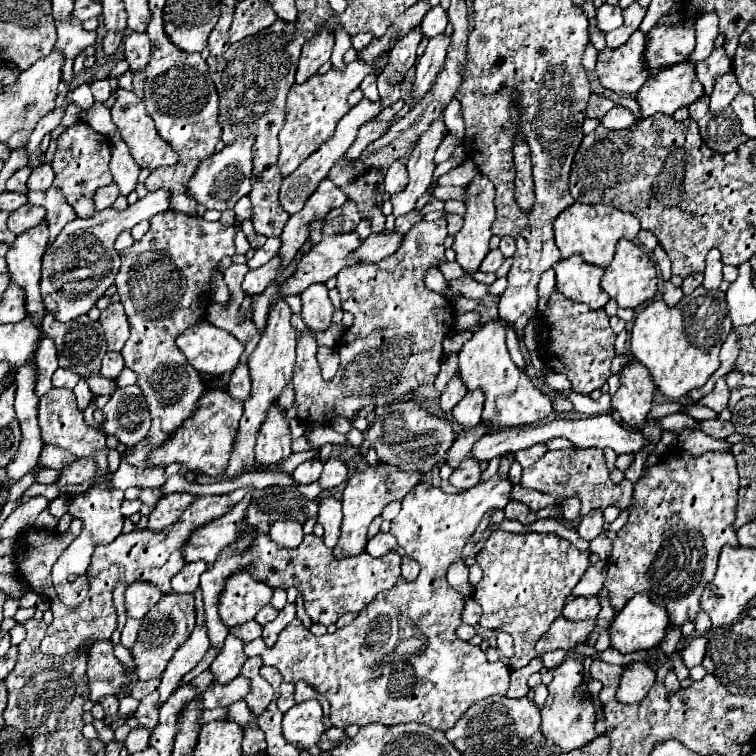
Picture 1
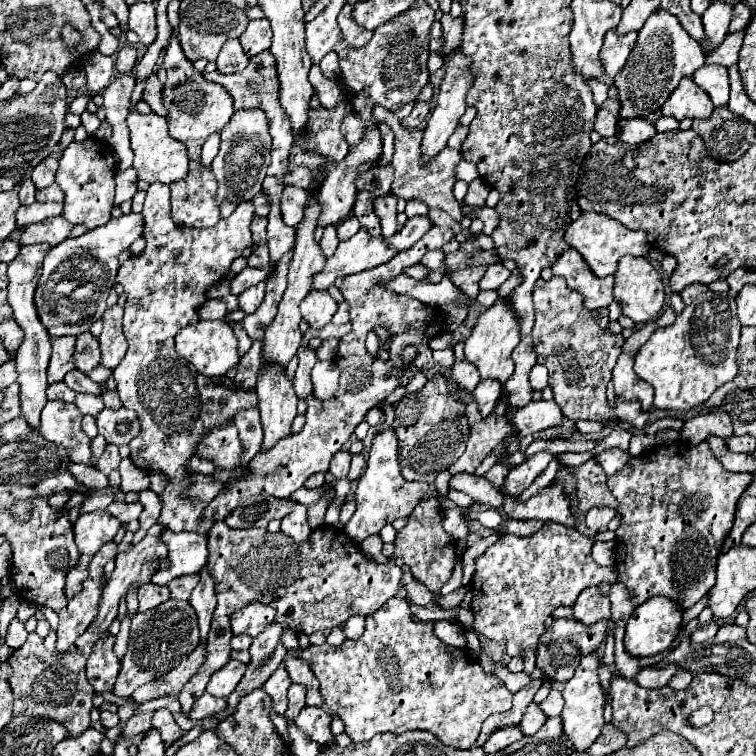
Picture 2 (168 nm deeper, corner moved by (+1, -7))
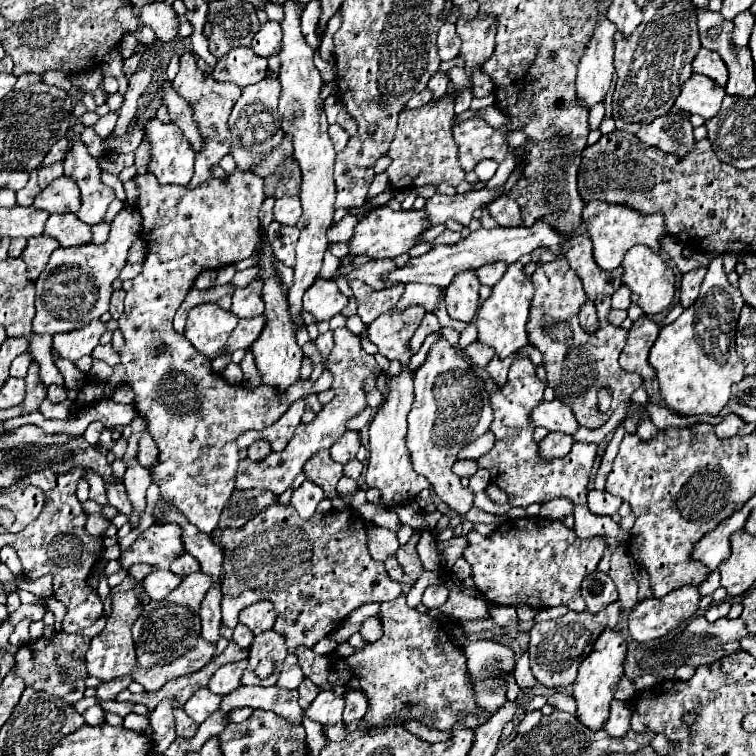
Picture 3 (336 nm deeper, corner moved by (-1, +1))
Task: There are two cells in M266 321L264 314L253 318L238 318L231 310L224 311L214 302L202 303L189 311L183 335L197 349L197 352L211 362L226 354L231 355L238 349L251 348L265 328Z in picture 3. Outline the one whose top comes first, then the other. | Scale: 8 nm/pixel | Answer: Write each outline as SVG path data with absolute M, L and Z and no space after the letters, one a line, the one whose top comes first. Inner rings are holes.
M214 302L193 307L188 315L183 335L204 355L214 361L225 356L225 346L238 325L238 316Z
M264 314L253 318L238 318L237 328L234 329L231 338L226 343L225 354L231 355L238 349L247 350L251 348L265 328L266 321Z

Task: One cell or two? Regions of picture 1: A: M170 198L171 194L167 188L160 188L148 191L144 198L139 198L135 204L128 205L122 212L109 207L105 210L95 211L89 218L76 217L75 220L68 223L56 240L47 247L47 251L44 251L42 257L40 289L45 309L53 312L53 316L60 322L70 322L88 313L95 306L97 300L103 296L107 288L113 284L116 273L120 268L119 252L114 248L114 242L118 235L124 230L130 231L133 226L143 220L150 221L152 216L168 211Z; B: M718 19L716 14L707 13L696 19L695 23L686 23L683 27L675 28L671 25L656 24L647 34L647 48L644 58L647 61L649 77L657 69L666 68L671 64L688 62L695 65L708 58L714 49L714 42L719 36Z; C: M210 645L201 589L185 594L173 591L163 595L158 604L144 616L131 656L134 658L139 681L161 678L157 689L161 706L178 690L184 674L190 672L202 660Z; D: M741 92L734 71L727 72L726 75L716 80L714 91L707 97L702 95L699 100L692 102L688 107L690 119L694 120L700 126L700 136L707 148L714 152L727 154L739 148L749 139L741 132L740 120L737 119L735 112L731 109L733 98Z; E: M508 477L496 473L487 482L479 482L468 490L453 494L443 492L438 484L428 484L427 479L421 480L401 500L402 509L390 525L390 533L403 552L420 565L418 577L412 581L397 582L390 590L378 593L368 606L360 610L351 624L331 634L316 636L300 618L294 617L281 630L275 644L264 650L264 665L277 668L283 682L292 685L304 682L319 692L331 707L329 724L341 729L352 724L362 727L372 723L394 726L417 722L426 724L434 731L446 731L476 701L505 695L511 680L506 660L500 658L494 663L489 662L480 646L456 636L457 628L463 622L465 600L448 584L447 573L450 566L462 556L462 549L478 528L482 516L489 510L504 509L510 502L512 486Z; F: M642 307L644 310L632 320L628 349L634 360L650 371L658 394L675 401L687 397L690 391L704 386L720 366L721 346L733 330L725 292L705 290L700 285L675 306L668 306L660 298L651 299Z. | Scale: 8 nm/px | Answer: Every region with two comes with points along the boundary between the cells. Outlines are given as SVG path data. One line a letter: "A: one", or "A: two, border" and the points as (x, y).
A: one
B: two, border (694, 23), (695, 42), (684, 58), (685, 60)
C: two, border (193, 593), (194, 627), (183, 644), (167, 661), (161, 677)
D: two, border (709, 97), (708, 106), (712, 111), (720, 111), (730, 107)
E: one
F: one

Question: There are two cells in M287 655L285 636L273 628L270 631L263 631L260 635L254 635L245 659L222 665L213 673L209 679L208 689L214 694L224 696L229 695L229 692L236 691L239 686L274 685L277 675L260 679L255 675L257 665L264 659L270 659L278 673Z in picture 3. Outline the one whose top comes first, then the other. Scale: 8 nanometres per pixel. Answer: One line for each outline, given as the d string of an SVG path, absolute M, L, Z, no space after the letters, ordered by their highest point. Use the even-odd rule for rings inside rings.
M263 631L260 635L254 635L252 645L250 645L248 656L248 667L242 675L242 686L270 686L276 683L277 675L266 679L260 679L255 675L257 665L264 659L270 659L275 665L276 672L280 672L280 667L288 655L288 649L285 642L285 636L281 632Z
M247 658L222 665L209 679L208 689L222 696L236 691L239 686L242 686L241 679L246 667L248 667Z

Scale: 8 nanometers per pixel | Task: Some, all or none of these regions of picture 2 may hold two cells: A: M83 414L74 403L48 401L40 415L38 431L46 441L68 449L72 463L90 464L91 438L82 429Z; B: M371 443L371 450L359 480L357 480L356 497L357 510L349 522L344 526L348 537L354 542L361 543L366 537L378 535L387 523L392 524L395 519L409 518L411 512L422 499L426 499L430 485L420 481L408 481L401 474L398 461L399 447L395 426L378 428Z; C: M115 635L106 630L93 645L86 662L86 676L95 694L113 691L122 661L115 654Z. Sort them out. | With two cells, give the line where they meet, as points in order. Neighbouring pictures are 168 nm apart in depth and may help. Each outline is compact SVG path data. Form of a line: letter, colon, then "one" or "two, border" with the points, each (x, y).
A: one
B: one
C: one

